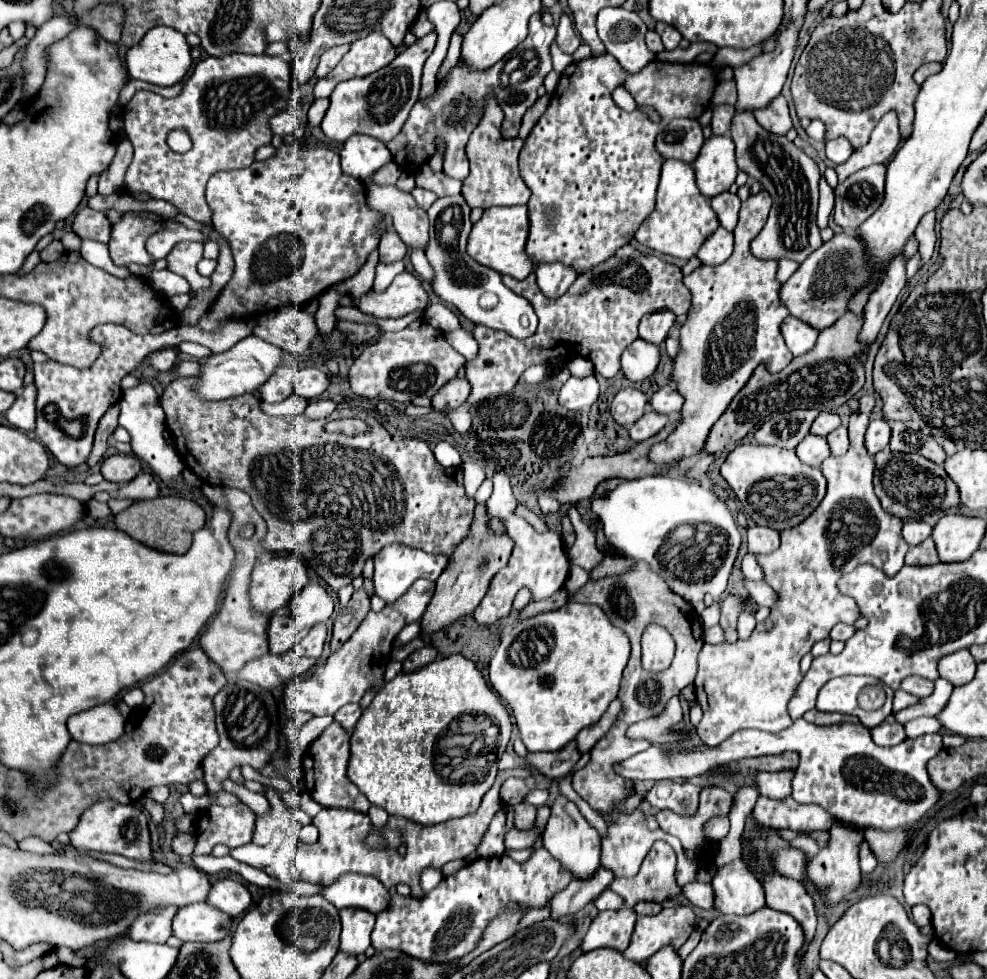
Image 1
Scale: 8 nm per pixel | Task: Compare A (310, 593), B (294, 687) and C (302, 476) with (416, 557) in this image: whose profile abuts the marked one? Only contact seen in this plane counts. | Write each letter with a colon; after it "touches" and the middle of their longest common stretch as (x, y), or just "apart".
A: apart
B: touches (409, 587)
C: touches (411, 547)

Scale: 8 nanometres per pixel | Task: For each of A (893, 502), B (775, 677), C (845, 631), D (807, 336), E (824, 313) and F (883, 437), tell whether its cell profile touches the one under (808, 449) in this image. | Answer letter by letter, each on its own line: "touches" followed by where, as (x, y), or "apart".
A: apart
B: touches (823, 460)
C: apart
D: apart
E: apart
F: apart

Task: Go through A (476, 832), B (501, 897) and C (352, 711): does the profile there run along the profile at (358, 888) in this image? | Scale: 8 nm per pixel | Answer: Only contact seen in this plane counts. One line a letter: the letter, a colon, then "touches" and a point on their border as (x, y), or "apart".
A: touches (360, 873)
B: touches (389, 905)
C: apart

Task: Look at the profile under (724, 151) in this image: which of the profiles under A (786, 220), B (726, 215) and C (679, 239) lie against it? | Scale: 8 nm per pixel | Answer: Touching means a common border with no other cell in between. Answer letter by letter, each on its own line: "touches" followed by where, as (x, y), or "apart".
A: touches (734, 151)
B: touches (718, 193)
C: touches (697, 184)

